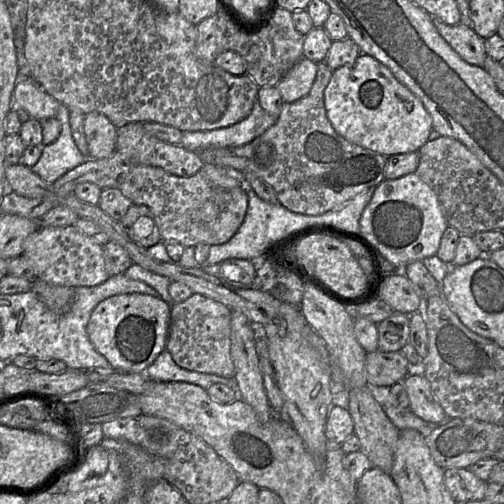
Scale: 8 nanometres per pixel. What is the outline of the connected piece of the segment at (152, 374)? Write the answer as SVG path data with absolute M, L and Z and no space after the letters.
M165 348L156 360L146 369L146 376L152 381L186 382L208 389L211 385L221 383L231 387L238 393L235 375L233 378L224 378L215 374L194 372L179 367Z

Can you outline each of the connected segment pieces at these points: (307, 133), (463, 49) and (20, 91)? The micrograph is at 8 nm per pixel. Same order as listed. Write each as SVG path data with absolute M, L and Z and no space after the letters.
M318 64L311 90L304 98L285 103L277 122L249 144L239 147L208 147L195 152L205 164L253 173L276 192L278 202L288 210L322 215L384 180L386 156L352 144L332 127L324 107L324 90L332 76L325 64Z
M433 19L439 34L467 63L483 66L487 54L485 52L484 40L478 36L472 27L462 25L447 25L439 19Z
M20 78L13 91L13 110L23 110L28 118L44 121L56 118L61 103L44 91L35 80Z

